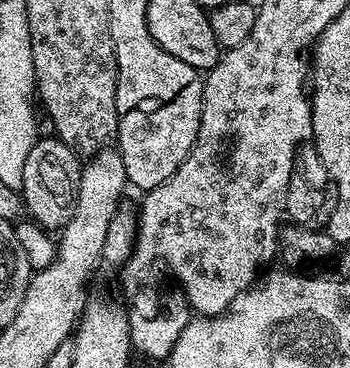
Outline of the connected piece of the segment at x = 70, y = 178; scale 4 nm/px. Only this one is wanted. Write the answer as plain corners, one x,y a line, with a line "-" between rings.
37,138
34,149
30,149
30,157
26,157
26,169
22,172
22,196
27,214
45,229
62,229
67,225
78,205
81,170
81,160
60,139

